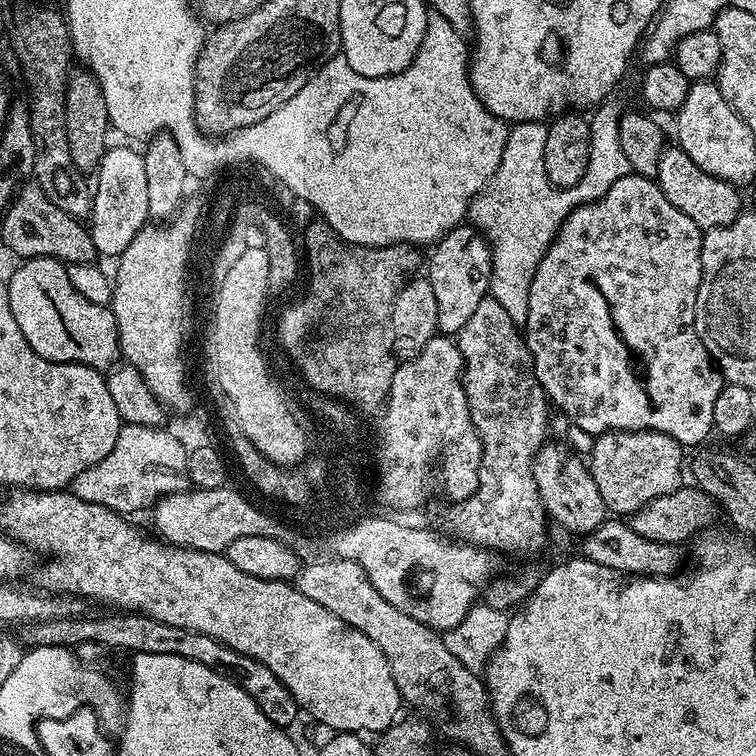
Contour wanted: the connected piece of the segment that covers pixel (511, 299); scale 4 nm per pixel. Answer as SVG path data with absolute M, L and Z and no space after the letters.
M613 102L599 105L600 129L592 132L592 149L590 150L589 165L581 181L569 188L558 188L549 182L544 149L546 148L548 126L543 121L517 121L508 131L507 142L502 152L499 166L492 175L486 187L474 197L468 209L469 221L473 227L484 232L492 249L492 276L489 293L492 298L500 302L516 325L522 326L529 313L529 292L534 274L537 272L538 263L545 256L553 241L560 233L560 228L568 220L574 209L581 208L583 204L594 202L618 182L618 178L632 172L630 162L626 162L626 154L622 154L620 141L620 122L622 111Z

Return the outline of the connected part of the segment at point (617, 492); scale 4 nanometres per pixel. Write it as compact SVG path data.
M642 430L641 432L604 432L592 443L590 467L592 477L606 502L609 513L624 518L642 510L656 498L662 498L682 486L680 480L686 476L685 445L680 444L670 434Z

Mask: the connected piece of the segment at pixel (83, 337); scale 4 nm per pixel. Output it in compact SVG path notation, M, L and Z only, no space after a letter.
M34 256L6 280L10 298L10 314L22 330L22 338L30 342L30 350L50 362L85 364L108 370L121 359L118 326L107 304L95 304L82 298L70 282L70 274L61 260Z

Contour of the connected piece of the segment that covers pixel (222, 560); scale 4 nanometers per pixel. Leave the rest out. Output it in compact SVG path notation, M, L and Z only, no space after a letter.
M16 490L11 493L11 496L12 501L4 508L5 529L3 528L3 531L16 543L23 544L33 553L45 552L46 555L52 556L52 561L40 572L39 587L41 589L53 594L78 596L88 602L97 600L100 604L113 604L116 607L113 609L149 616L158 622L166 622L166 626L182 626L182 630L194 630L198 634L210 634L210 638L230 646L230 650L238 650L238 654L246 654L250 658L262 662L262 666L267 666L282 681L282 686L286 686L286 690L290 690L290 694L294 694L296 703L300 705L301 709L305 713L309 712L318 723L332 728L328 730L333 733L369 734L368 732L373 732L373 734L379 734L396 723L401 715L400 691L398 686L394 686L394 674L390 674L390 662L386 662L386 654L382 654L382 650L378 650L378 646L374 642L370 642L370 638L366 638L366 634L354 630L354 626L350 626L346 622L342 622L342 618L330 614L330 610L326 610L326 606L318 606L318 602L310 602L310 598L306 598L306 594L299 592L291 583L283 580L254 578L254 574L242 574L242 570L238 570L238 566L234 566L234 562L230 562L227 555L218 552L199 552L193 548L175 548L173 544L166 544L159 538L153 538L151 535L149 535L150 537L143 536L128 521L131 519L127 515L110 510L106 506L98 506L94 502L82 502L70 490L57 490L55 492Z

